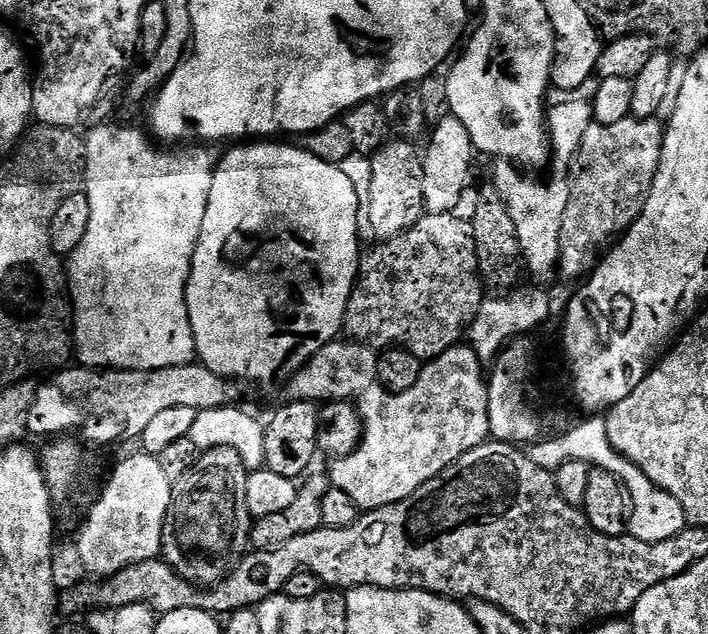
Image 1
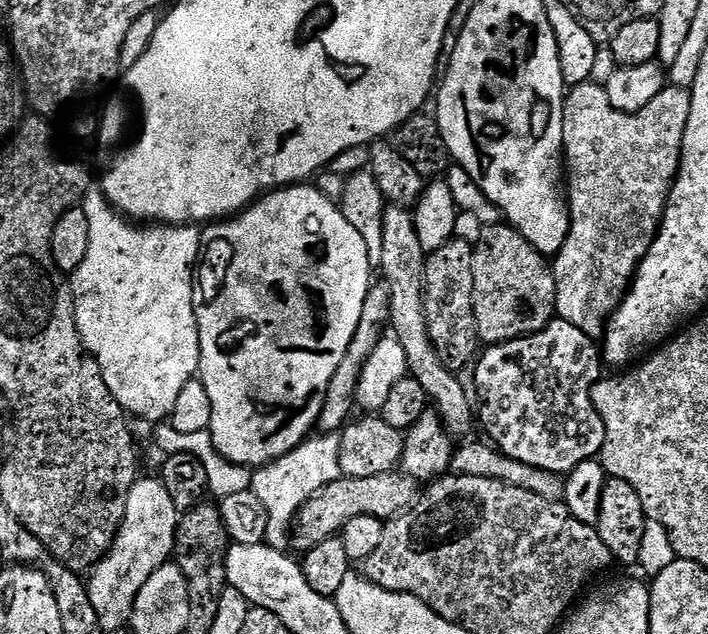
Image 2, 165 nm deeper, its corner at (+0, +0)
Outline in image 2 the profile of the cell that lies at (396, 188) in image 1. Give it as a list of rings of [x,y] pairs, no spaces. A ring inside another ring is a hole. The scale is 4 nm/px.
[[[404,206],[389,207],[382,224],[383,255],[379,271],[384,274],[383,283],[390,290],[390,328],[398,342],[402,342],[402,350],[406,350],[409,373],[422,382],[422,388],[444,421],[444,427],[453,437],[460,438],[472,428],[474,404],[459,384],[457,373],[444,365],[439,350],[432,343],[430,316],[426,311],[426,288],[424,292],[424,279],[430,276],[430,260],[420,241],[421,229],[416,228],[416,220],[408,212],[411,211]]]

